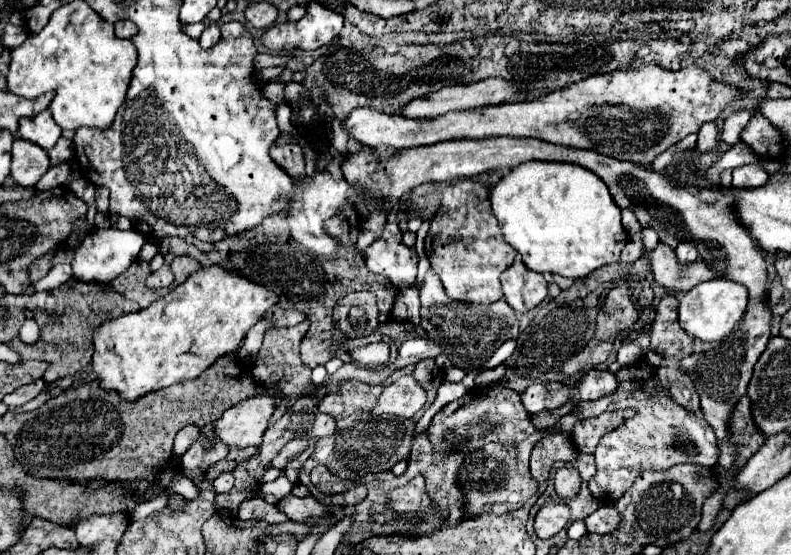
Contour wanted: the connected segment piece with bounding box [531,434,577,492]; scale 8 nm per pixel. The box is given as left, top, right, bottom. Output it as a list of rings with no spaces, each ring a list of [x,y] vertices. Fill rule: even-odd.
[[[551,434],[545,436],[531,452],[531,474],[539,482],[541,492],[547,486],[549,470],[555,462],[573,460],[577,456],[577,448],[569,436],[563,434]]]

